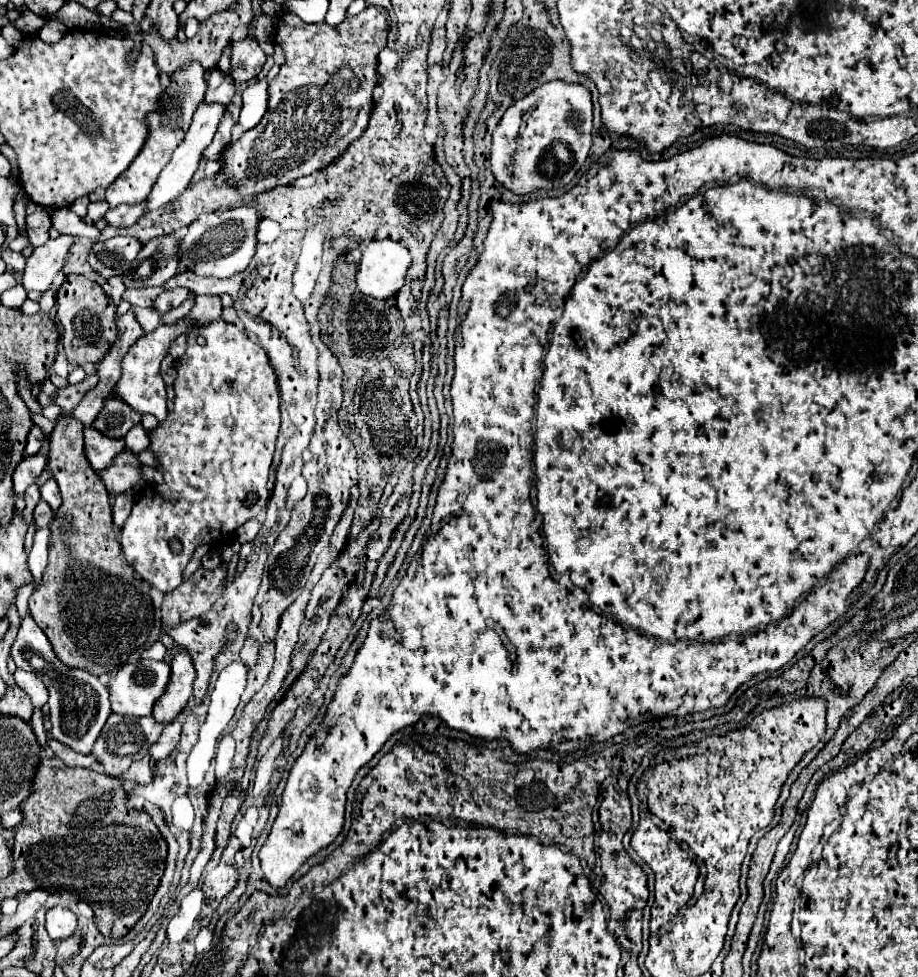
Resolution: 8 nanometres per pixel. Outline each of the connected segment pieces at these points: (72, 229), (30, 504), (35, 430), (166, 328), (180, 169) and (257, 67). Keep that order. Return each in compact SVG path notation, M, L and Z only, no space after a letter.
M70 207L58 209L52 213L52 227L60 231L62 235L74 235L74 237L88 237L96 239L100 237L100 231L94 225L86 225Z
M32 485L26 493L24 493L24 501L26 501L26 507L22 511L22 517L26 521L26 525L32 525L32 511L36 507L36 503L40 501L40 489L36 485Z
M34 425L32 429L30 429L30 433L28 433L28 443L26 443L26 455L34 455L34 453L38 453L40 451L40 447L42 447L42 443L44 443L44 433L42 433L42 429L38 427L38 425Z
M186 319L176 321L174 325L160 325L156 331L142 335L132 347L130 351L124 355L122 359L122 375L116 381L114 389L112 389L112 397L124 401L126 405L130 405L134 411L138 413L152 413L158 417L158 421L162 423L166 419L166 385L160 377L160 363L168 353L168 345L170 341L174 341L178 335L188 333L190 329L194 329L192 323L188 323Z
M200 103L198 105L198 109L196 109L196 113L192 117L192 123L190 123L190 129L188 129L184 141L176 147L170 163L166 165L166 169L162 169L158 181L154 183L150 195L146 197L146 211L154 211L154 209L158 209L158 207L162 207L162 205L166 205L170 201L174 201L188 187L192 175L198 169L198 161L200 161L204 149L210 145L210 141L212 141L212 137L216 133L218 121L222 117L222 109L226 109L226 107L222 107L222 105L206 105L206 103Z
M246 37L242 41L232 41L230 65L232 65L234 81L256 79L256 75L262 71L264 61L266 61L266 55L254 39Z

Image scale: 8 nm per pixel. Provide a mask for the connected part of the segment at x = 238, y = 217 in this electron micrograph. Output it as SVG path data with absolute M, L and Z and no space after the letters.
M238 207L230 211L218 211L200 215L188 225L186 235L180 239L180 265L200 277L232 277L244 271L254 257L256 249L256 225L260 215L252 207Z

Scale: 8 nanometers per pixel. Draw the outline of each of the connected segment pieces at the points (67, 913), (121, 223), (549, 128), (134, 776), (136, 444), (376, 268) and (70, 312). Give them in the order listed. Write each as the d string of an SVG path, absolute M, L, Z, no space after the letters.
M52 907L46 911L46 931L54 941L62 941L76 931L76 915L66 907Z
M122 205L116 209L108 209L104 215L104 221L110 227L130 227L142 217L142 205Z
M550 81L506 109L492 135L490 169L516 195L538 189L560 189L584 165L592 145L592 95L582 85Z
M142 757L138 761L134 761L134 765L130 765L130 769L122 775L126 781L134 781L134 783L150 783L152 781L152 769L150 769L150 757Z
M136 425L136 427L124 437L124 441L126 441L126 449L130 449L132 453L140 453L140 451L144 451L144 449L148 447L148 435L150 435L150 431L142 429L142 425Z
M374 239L362 245L356 283L364 295L386 299L396 295L404 285L404 275L410 267L410 253L402 243L392 239Z
M70 273L56 293L56 309L68 361L72 365L98 363L116 337L116 305L110 301L110 297L90 277Z

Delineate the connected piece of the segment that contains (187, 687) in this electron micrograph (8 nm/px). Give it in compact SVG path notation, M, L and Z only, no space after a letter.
M182 651L172 661L172 671L170 671L166 691L154 703L152 719L164 725L172 723L176 715L184 709L186 701L190 699L192 683L194 683L194 665L190 657L186 657L186 651Z

